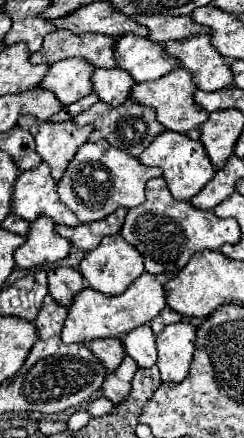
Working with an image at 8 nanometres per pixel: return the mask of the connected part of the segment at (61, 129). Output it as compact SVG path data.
M20 116L18 126L30 130L36 140L36 152L40 152L42 160L50 164L52 178L56 182L64 174L64 168L68 168L76 150L88 142L88 136L92 132L92 126L80 128L72 120L56 124L34 120L34 116Z

